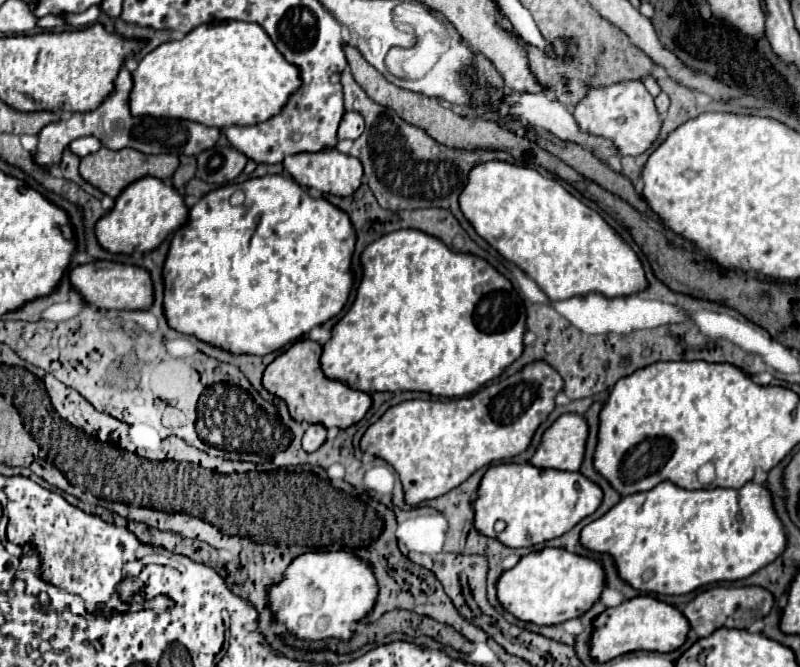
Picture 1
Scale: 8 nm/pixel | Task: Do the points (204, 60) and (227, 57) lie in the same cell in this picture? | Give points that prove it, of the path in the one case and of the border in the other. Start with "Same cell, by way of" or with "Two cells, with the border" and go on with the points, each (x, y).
Same cell, by way of (211, 46)

